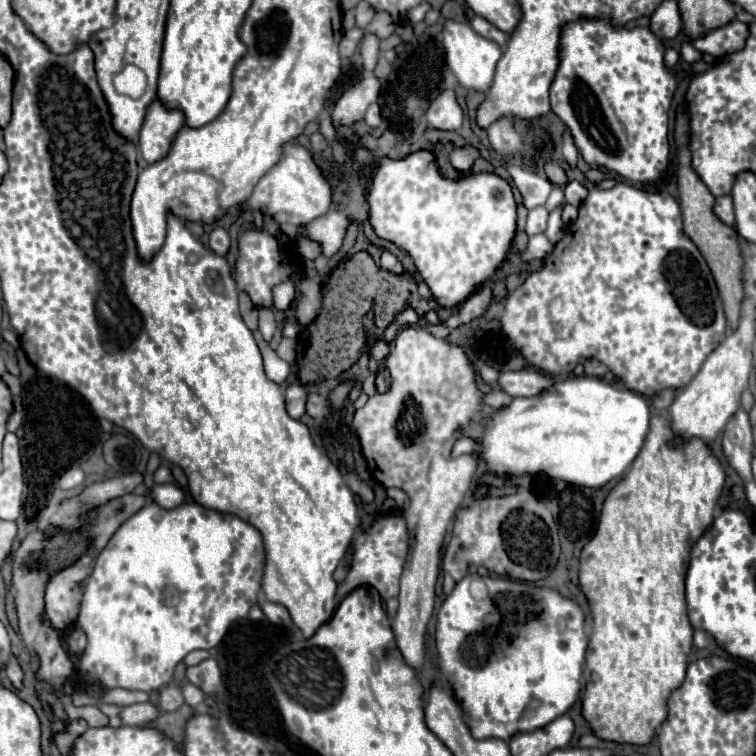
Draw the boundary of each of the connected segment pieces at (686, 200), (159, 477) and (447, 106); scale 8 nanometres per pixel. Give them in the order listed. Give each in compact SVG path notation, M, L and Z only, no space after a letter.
M683 106L677 108L675 114L675 144L677 144L677 190L679 190L679 206L681 206L681 216L683 216L683 230L687 232L687 236L695 242L695 246L703 252L703 258L707 260L723 306L725 306L725 316L729 322L729 328L733 330L737 320L739 320L739 308L741 308L741 300L743 300L743 284L741 284L741 266L743 266L743 258L739 256L741 248L739 248L739 236L735 232L735 228L723 224L715 214L713 214L713 204L715 204L715 196L709 192L709 188L701 182L701 178L697 176L697 172L691 166L691 150L689 150L689 116L685 112Z
M161 464L161 466L153 472L153 480L155 480L155 484L173 482L173 476L171 476L171 468L169 468L169 464Z
M443 90L427 110L427 126L439 130L459 130L463 124L463 110L457 102L455 90Z

